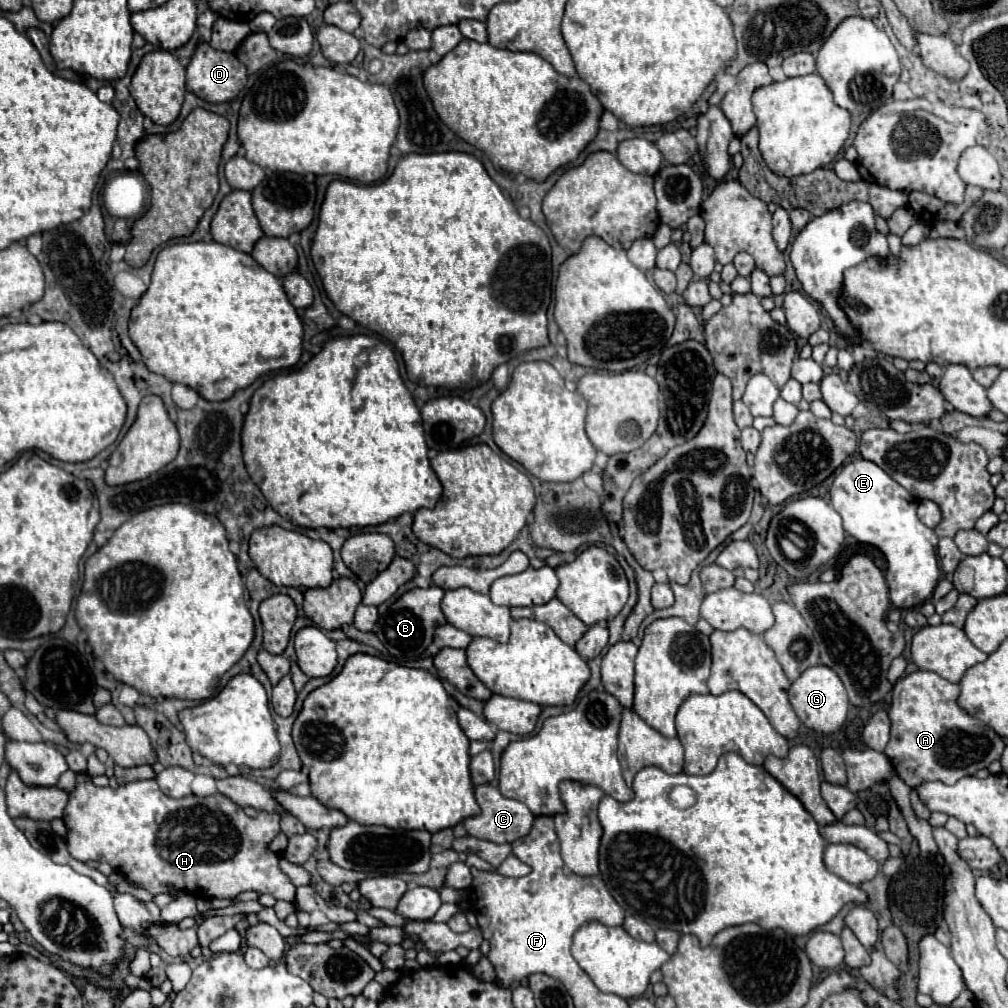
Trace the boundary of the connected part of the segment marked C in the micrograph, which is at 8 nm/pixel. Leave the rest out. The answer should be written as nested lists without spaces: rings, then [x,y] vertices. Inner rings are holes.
[[[477,785],[475,787],[475,799],[477,799],[477,803],[481,807],[481,813],[477,817],[469,817],[469,819],[463,821],[469,835],[473,835],[477,839],[497,843],[497,845],[513,843],[513,841],[529,835],[529,831],[533,827],[533,821],[535,821],[535,815],[529,811],[527,805],[523,805],[521,801],[503,797],[499,793],[499,789],[493,787],[493,785]]]

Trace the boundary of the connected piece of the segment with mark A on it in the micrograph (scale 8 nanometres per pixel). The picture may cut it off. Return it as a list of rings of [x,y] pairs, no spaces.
[[[929,671],[909,673],[893,687],[893,703],[889,709],[891,741],[883,753],[911,789],[927,781],[953,785],[961,777],[975,775],[1001,757],[1005,749],[1003,739],[989,725],[959,707],[959,693],[959,685]]]

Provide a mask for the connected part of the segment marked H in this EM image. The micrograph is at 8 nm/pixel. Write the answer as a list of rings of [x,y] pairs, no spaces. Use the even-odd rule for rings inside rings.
[[[77,775],[77,787],[73,793],[69,793],[69,803],[65,807],[65,815],[63,815],[63,823],[67,827],[67,847],[69,847],[69,853],[73,859],[77,861],[107,861],[117,873],[121,875],[127,875],[131,881],[135,881],[139,887],[147,889],[149,893],[157,895],[157,893],[167,893],[167,887],[175,887],[179,891],[185,891],[193,897],[205,897],[205,899],[213,899],[213,897],[219,897],[219,899],[233,899],[237,897],[239,893],[243,891],[257,891],[257,893],[271,893],[275,899],[283,899],[283,901],[293,901],[295,897],[295,885],[291,883],[291,879],[281,871],[279,867],[279,855],[273,853],[269,849],[269,843],[275,839],[275,835],[281,831],[279,829],[279,823],[281,823],[281,815],[279,813],[265,813],[265,811],[259,811],[257,817],[247,817],[243,813],[243,809],[239,805],[235,805],[231,799],[227,799],[225,795],[209,795],[209,797],[197,797],[197,795],[189,795],[189,797],[181,797],[181,799],[171,799],[171,797],[165,797],[159,789],[159,785],[155,783],[155,779],[151,781],[133,781],[133,783],[125,783],[125,785],[119,785],[117,789],[111,789],[111,787],[95,787],[89,779],[89,775]]]

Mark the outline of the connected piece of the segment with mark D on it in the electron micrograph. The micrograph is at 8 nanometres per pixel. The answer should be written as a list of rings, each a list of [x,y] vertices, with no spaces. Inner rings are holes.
[[[201,43],[195,49],[191,63],[187,67],[187,89],[191,93],[211,103],[225,103],[225,101],[235,101],[245,83],[247,83],[247,69],[233,53],[217,51],[209,43]]]

